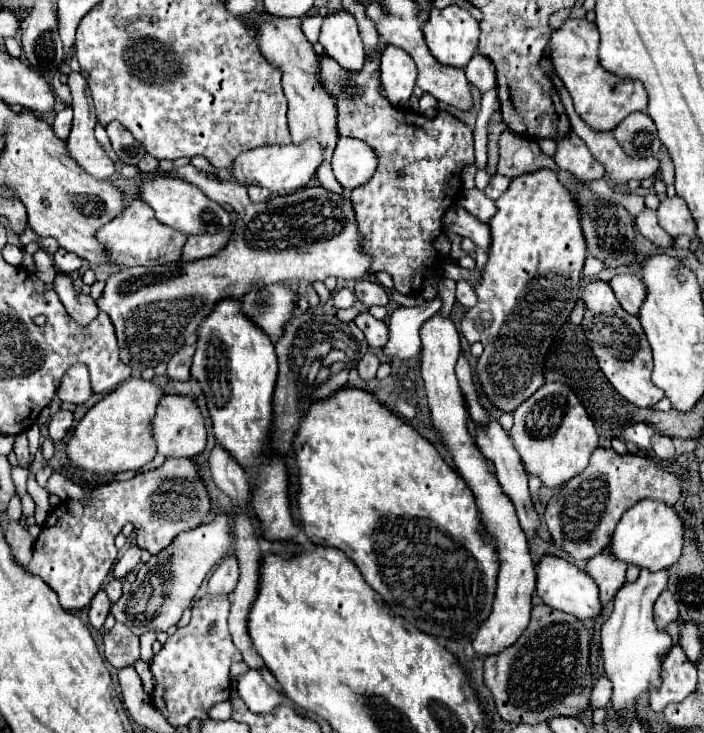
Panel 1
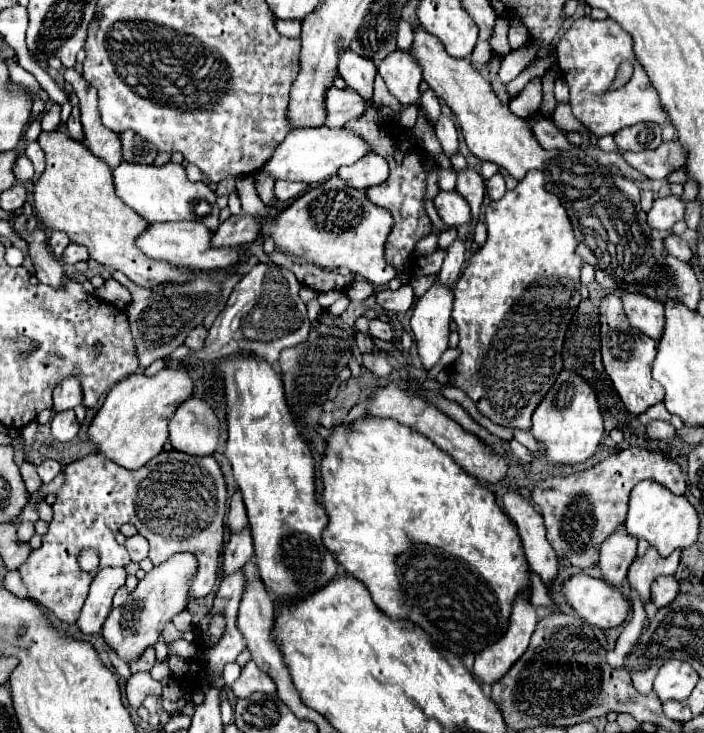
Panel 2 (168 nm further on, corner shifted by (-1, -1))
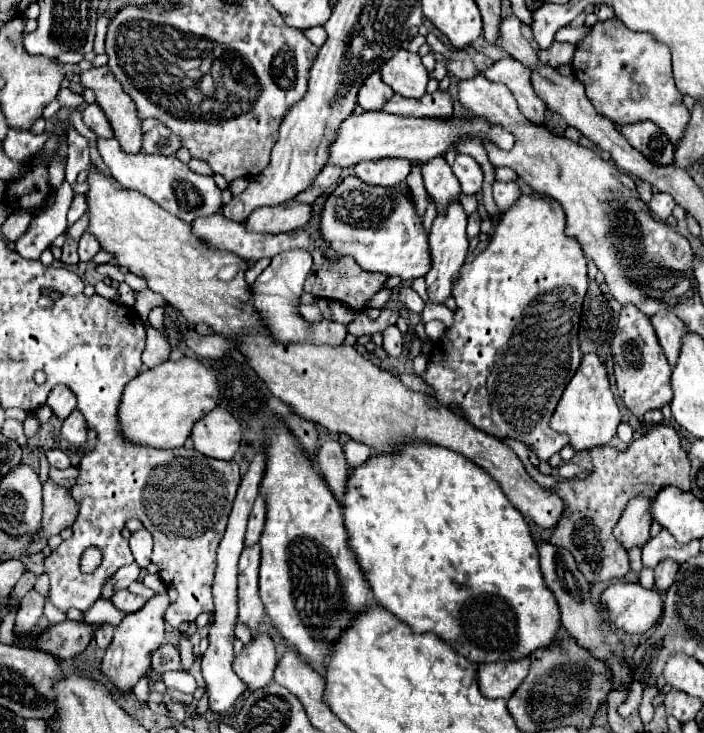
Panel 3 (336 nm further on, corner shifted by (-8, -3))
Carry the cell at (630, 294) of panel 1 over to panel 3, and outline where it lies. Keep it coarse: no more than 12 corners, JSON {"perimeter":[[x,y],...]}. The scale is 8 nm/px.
{"perimeter":[[672,312],[650,320],[670,366],[678,362],[684,336],[682,320]]}

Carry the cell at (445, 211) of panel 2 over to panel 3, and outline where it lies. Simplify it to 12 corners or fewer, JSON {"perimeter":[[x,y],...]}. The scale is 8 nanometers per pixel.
{"perimeter":[[444,158],[420,166],[438,212],[460,198],[460,184]]}

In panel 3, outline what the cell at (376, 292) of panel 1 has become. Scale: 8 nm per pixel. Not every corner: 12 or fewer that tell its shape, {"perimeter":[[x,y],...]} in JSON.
{"perimeter":[[410,286],[400,288],[400,302],[422,312],[426,302]]}

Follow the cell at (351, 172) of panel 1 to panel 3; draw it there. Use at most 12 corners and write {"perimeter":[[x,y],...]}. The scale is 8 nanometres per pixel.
{"perimeter":[[410,160],[356,164],[366,184],[396,186],[406,180]]}

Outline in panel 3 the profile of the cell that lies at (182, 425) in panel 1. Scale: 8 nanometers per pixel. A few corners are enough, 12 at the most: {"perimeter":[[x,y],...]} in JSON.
{"perimeter":[[216,408],[192,428],[194,448],[232,460],[242,426]]}

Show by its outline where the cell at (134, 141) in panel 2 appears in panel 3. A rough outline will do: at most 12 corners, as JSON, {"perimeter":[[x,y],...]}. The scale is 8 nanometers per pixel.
{"perimeter":[[154,118],[142,122],[142,152],[176,154],[182,146],[170,128]]}

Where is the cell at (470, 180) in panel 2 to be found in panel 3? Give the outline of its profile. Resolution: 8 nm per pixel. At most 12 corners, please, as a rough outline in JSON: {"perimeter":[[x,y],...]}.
{"perimeter":[[456,154],[454,170],[464,194],[478,194],[482,168],[472,156]]}

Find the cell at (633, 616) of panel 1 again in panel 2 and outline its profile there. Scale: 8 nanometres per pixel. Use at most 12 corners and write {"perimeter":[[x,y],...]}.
{"perimeter":[[649,548],[635,558],[627,582],[641,602],[659,576],[675,574],[679,554],[661,558]]}

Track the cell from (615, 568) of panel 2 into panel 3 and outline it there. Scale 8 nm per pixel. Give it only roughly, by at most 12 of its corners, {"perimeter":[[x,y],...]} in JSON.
{"perimeter":[[636,496],[624,508],[614,536],[624,548],[650,538],[652,500]]}

